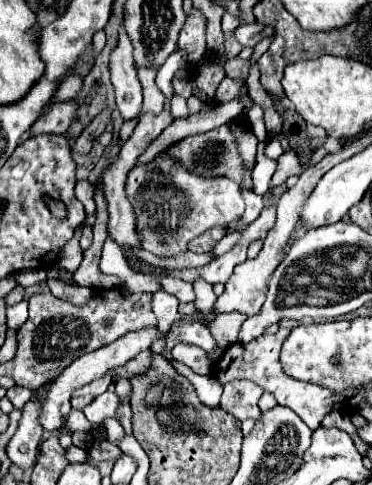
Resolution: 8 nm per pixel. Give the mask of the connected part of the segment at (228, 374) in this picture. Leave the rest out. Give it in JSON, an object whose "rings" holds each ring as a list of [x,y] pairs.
{"rings":[[[303,318],[303,320],[283,320],[279,322],[281,328],[277,334],[265,334],[249,344],[233,344],[231,348],[225,350],[225,354],[221,356],[221,360],[215,364],[213,368],[213,374],[217,376],[217,380],[221,384],[227,384],[229,380],[235,380],[235,378],[247,378],[247,380],[253,380],[255,384],[259,384],[263,390],[271,392],[279,404],[283,406],[289,406],[291,410],[295,410],[303,422],[315,430],[321,420],[333,410],[333,406],[337,406],[337,398],[331,400],[333,396],[337,396],[335,392],[331,392],[329,388],[323,388],[323,386],[317,386],[317,384],[311,384],[311,382],[301,382],[301,380],[295,380],[291,376],[287,376],[281,368],[281,360],[279,360],[279,352],[281,352],[281,344],[283,340],[289,336],[291,328],[299,326],[299,324],[309,324],[313,322],[311,318]]]}

